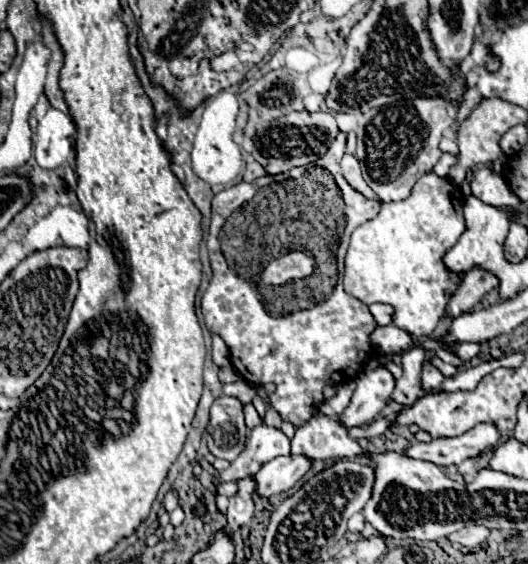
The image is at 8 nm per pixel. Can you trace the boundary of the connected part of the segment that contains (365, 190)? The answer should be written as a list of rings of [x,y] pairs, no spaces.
[[[345,154],[343,160],[341,160],[341,166],[343,166],[343,176],[345,180],[357,190],[361,192],[363,196],[367,198],[377,198],[375,192],[365,184],[365,180],[361,178],[361,168],[359,168],[359,160],[353,156],[353,154]]]

